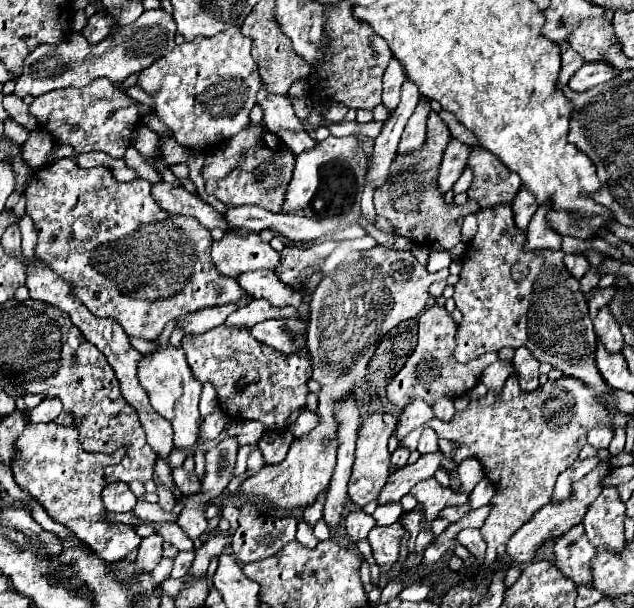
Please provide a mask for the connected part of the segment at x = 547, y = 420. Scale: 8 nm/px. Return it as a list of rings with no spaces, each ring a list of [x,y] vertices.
[[[565,376],[555,382],[547,382],[545,386],[537,388],[535,392],[527,392],[525,400],[523,400],[523,390],[517,388],[517,380],[509,378],[503,386],[503,394],[499,400],[495,400],[493,392],[487,392],[487,396],[483,400],[471,402],[463,412],[457,412],[455,420],[451,420],[451,422],[431,418],[425,426],[421,426],[421,430],[413,430],[403,440],[399,440],[399,446],[407,448],[407,450],[415,450],[423,428],[433,428],[439,434],[439,438],[447,438],[447,440],[457,442],[459,448],[453,454],[455,464],[463,462],[465,458],[477,458],[483,464],[485,476],[491,482],[495,482],[495,486],[497,486],[497,492],[491,498],[493,510],[491,510],[489,518],[485,520],[485,524],[481,526],[481,536],[487,544],[487,556],[481,564],[481,570],[489,570],[495,564],[497,546],[507,544],[509,538],[527,520],[531,520],[531,516],[539,508],[543,508],[551,500],[551,492],[553,492],[557,476],[577,460],[579,450],[585,446],[587,432],[595,426],[605,426],[609,422],[611,422],[611,418],[609,418],[609,412],[603,408],[603,402],[595,400],[595,396],[591,396],[591,390],[581,380]]]

